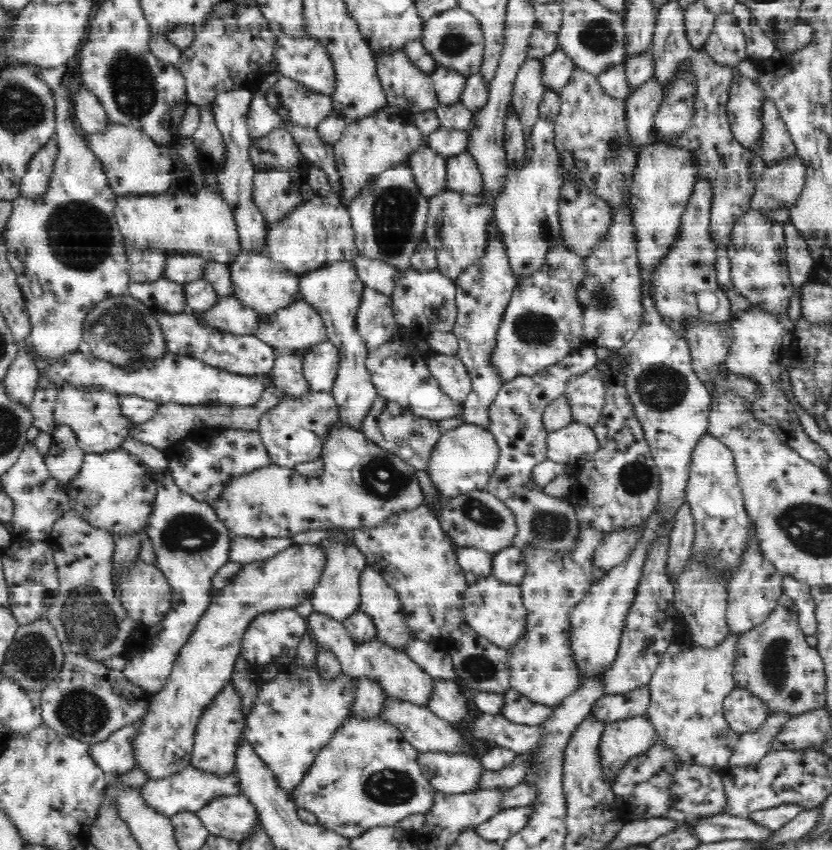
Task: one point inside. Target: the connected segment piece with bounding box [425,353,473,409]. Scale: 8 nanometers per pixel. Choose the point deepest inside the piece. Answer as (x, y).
(452, 375)

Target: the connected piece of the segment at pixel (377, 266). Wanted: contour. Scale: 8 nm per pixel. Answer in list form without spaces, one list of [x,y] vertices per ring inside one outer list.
[[[359,254],[354,260],[358,278],[370,288],[375,288],[378,292],[391,296],[400,271],[386,262],[370,260]]]

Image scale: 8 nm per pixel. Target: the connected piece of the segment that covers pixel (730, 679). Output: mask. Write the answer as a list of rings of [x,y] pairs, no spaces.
[[[727,634],[725,642],[714,649],[699,648],[692,645],[689,639],[672,642],[666,648],[659,666],[654,670],[649,682],[651,694],[650,706],[646,718],[655,726],[661,743],[677,756],[682,763],[698,764],[719,772],[729,766],[729,760],[736,748],[739,734],[734,732],[726,722],[723,715],[723,702],[727,694],[737,684],[734,680],[733,670],[738,656],[737,642],[740,636]]]

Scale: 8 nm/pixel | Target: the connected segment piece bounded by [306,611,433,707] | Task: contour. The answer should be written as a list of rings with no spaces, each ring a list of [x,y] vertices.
[[[312,612],[307,620],[308,630],[313,634],[312,639],[316,641],[318,650],[326,649],[333,652],[341,663],[342,674],[356,676],[367,676],[374,680],[385,694],[392,698],[408,701],[420,706],[427,706],[430,694],[433,692],[433,679],[409,656],[396,649],[394,646],[386,645],[376,637],[366,642],[358,643],[354,637],[348,633],[343,625],[343,621],[330,618],[319,612]]]

